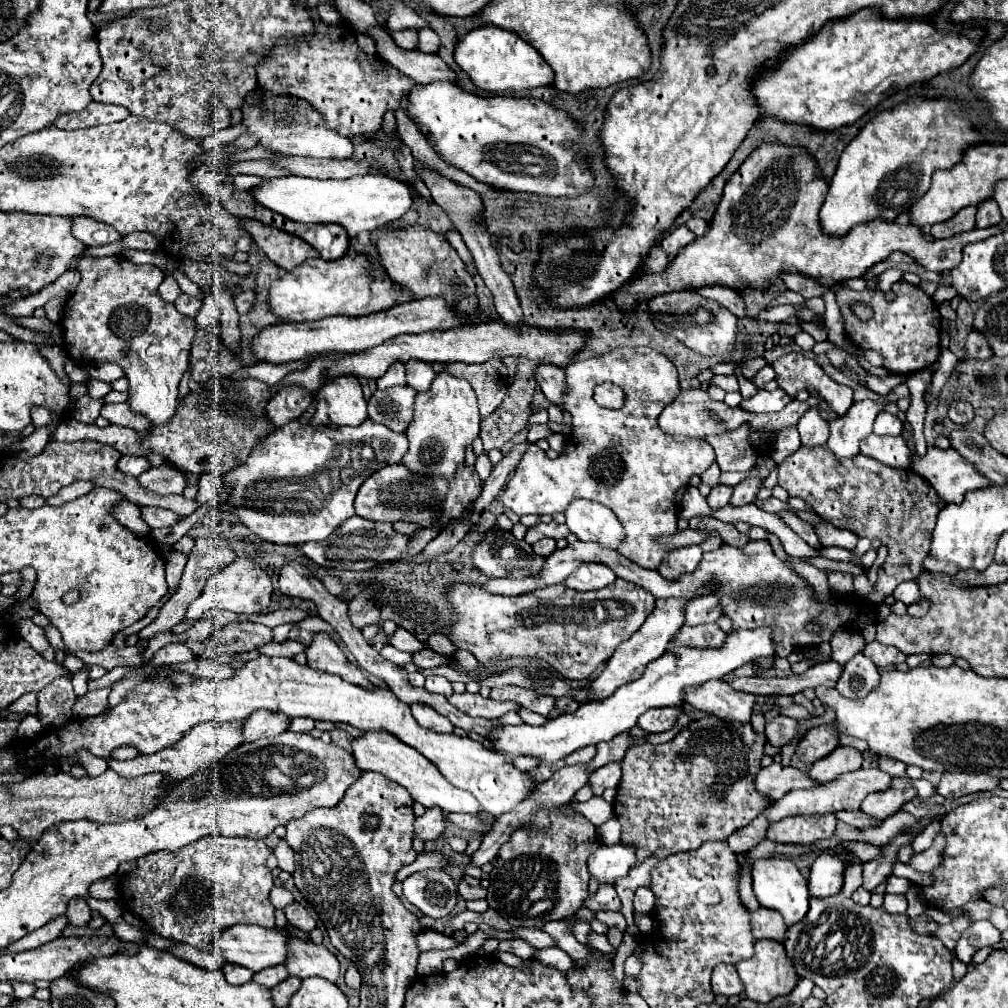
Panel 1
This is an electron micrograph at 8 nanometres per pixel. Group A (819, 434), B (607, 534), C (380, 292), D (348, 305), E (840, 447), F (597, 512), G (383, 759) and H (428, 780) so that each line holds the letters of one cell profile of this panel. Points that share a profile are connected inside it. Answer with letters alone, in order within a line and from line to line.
A
B F
C D
E
G H

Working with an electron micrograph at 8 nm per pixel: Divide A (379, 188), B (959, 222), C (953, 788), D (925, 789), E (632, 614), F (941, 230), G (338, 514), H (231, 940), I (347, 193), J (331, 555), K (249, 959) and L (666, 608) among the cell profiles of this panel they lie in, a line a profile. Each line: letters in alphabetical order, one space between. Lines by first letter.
A I
B F
C
D
E
G
H K
J
L

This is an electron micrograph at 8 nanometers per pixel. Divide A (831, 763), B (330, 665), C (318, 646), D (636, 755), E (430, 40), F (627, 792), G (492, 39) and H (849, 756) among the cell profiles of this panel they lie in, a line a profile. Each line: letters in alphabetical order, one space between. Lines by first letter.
A H
B C
D F
E
G

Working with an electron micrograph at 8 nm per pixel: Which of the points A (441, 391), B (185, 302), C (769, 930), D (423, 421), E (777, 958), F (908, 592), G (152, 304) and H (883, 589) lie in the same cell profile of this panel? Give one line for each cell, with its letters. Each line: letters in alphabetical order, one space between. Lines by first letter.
A D
B
C
E
F
G
H

